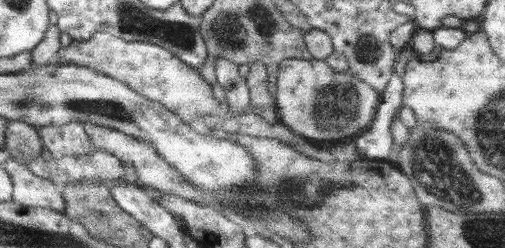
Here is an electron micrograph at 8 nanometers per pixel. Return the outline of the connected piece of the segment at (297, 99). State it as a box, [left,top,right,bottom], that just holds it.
[275,59,380,141]

